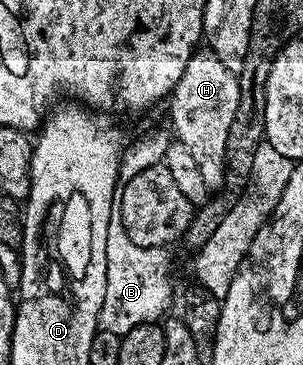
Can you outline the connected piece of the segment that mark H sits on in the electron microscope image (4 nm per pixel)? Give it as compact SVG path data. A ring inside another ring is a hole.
M208 48L199 49L188 60L184 76L176 84L169 99L172 134L177 141L192 152L196 164L200 167L200 176L208 188L218 186L228 177L226 169L226 145L228 130L236 117L236 106L240 104L240 84L238 76L224 68L220 60Z

